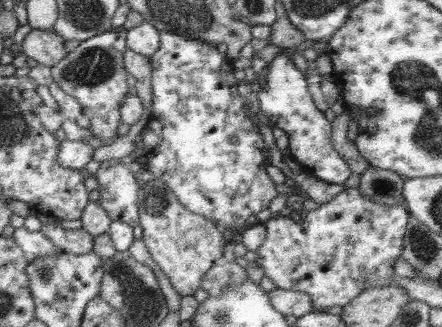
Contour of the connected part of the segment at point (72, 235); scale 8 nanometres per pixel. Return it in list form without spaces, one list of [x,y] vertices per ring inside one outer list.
[[[35,214],[42,221],[41,232],[53,242],[57,249],[67,251],[75,255],[93,251],[94,236],[83,228],[63,229],[60,225],[47,223],[43,215]]]

